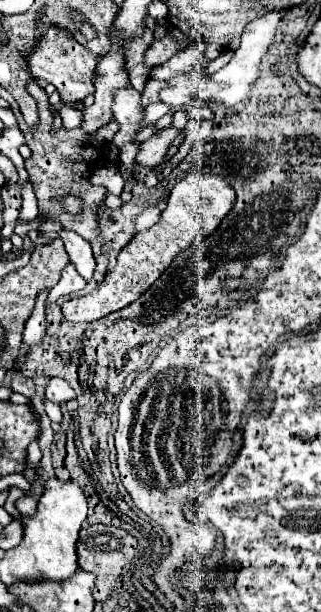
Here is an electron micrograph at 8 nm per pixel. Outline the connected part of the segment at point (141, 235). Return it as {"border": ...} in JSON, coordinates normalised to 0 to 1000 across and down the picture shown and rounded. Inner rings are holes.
{"border":[[[589,284],[558,301],[539,304],[533,320],[520,327],[520,340],[508,343],[489,366],[477,366],[464,376],[427,379],[408,395],[377,405],[364,415],[364,431],[346,444],[327,448],[321,461],[277,480],[209,490],[190,497],[190,510],[215,526],[296,526],[346,510],[364,510],[408,493],[421,493],[539,428],[558,408],[576,408],[576,402],[595,402],[601,389],[657,382],[670,369],[707,353],[707,346],[726,340],[732,330],[732,310],[713,307],[713,301],[670,288],[670,284]]]}

